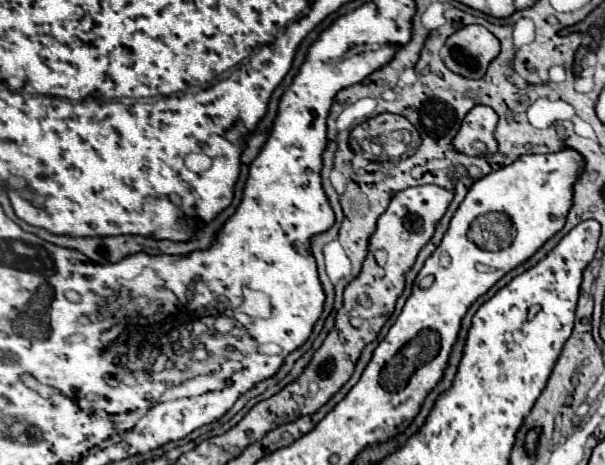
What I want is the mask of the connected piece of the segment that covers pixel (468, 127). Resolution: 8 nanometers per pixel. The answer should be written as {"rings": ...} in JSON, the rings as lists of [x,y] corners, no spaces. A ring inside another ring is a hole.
{"rings":[[[475,105],[465,115],[465,121],[451,143],[457,145],[457,151],[463,151],[466,155],[490,157],[498,150],[494,137],[498,120],[498,115],[491,111],[491,107]]]}

